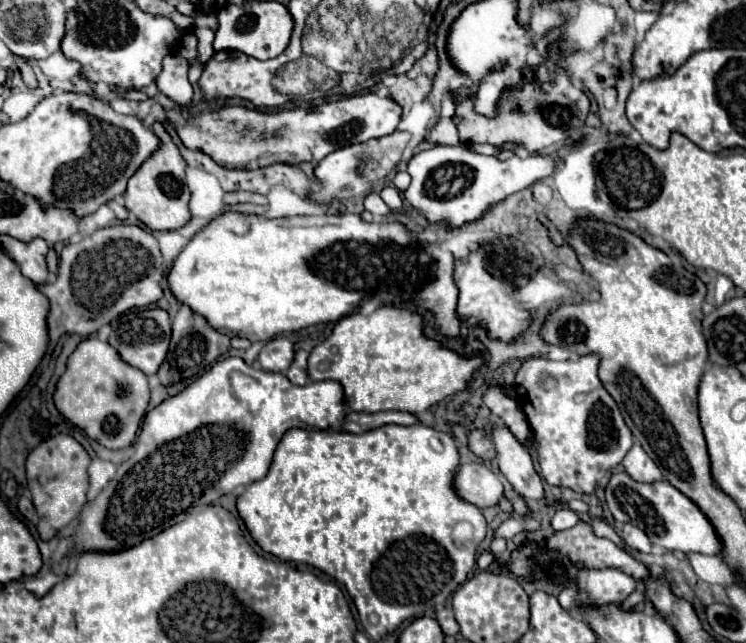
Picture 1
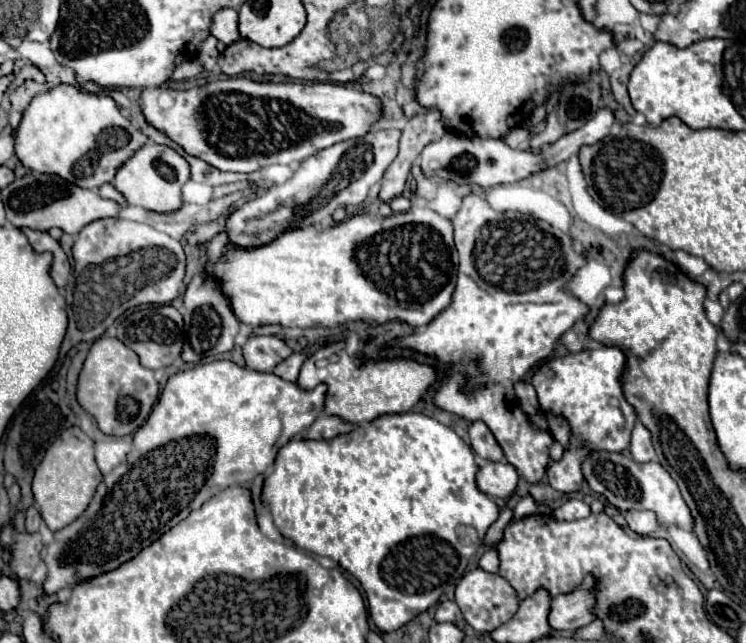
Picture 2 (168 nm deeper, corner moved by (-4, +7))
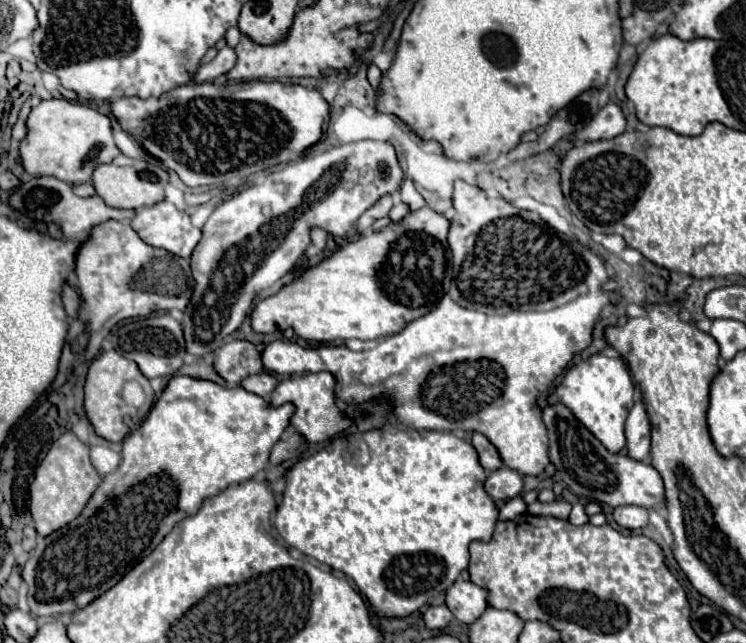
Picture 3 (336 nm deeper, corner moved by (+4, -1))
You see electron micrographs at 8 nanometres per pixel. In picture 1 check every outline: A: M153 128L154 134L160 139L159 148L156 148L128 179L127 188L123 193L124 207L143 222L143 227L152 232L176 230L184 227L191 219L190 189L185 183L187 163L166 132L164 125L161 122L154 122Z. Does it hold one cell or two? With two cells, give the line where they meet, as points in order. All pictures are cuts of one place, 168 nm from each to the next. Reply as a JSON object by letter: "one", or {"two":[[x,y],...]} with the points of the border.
{"A":"one"}

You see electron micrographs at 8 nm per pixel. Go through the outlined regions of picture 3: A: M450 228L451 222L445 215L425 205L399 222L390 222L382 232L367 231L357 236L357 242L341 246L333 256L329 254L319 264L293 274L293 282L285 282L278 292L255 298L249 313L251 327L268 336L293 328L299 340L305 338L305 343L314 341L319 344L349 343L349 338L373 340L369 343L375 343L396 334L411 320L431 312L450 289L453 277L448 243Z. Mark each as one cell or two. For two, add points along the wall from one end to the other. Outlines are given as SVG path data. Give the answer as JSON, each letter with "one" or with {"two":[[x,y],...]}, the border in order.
{"A":"one"}

